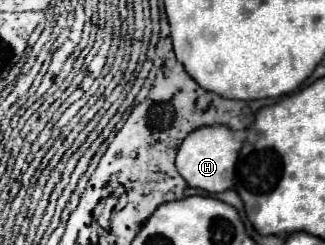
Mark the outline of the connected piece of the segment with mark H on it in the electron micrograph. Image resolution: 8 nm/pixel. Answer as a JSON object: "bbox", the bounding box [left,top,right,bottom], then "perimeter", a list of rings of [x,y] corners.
{"bbox":[176,125,242,193],"perimeter":[[[204,125],[202,129],[194,129],[194,133],[182,141],[176,155],[176,169],[190,187],[208,193],[222,193],[234,187],[234,169],[240,149],[242,139],[232,129],[226,129],[226,125]]]}

